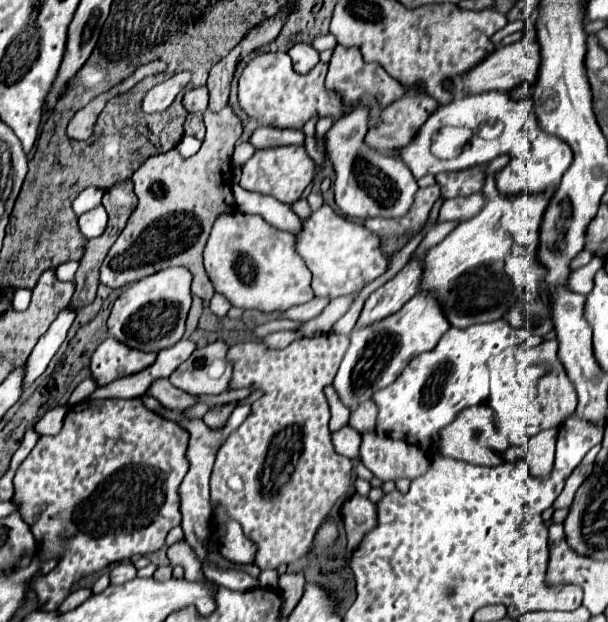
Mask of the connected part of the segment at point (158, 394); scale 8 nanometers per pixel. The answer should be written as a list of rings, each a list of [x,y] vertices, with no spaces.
[[[159,379],[155,381],[155,385],[151,385],[151,389],[147,391],[147,395],[155,397],[163,407],[167,409],[177,409],[177,411],[185,411],[193,405],[199,403],[197,395],[189,395],[177,387],[173,387],[169,383],[169,379]]]

